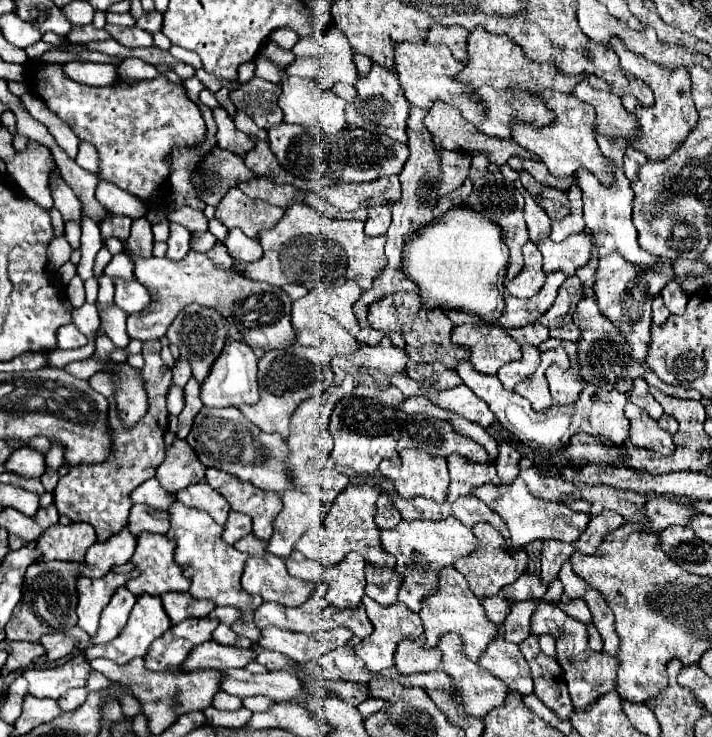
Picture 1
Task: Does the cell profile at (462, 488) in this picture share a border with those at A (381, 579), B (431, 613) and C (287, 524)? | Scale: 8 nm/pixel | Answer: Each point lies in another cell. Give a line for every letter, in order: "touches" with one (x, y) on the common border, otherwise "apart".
A: apart
B: apart
C: apart

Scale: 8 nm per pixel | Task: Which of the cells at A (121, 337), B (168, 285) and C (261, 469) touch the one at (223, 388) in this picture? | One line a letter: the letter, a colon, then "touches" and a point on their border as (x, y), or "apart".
A: apart
B: touches (250, 345)
C: touches (220, 407)

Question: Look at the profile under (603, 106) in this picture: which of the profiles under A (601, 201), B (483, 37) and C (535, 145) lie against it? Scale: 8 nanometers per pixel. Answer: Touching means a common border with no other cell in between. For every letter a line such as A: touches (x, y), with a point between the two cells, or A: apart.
A: touches (612, 138)
B: touches (578, 83)
C: touches (590, 105)

